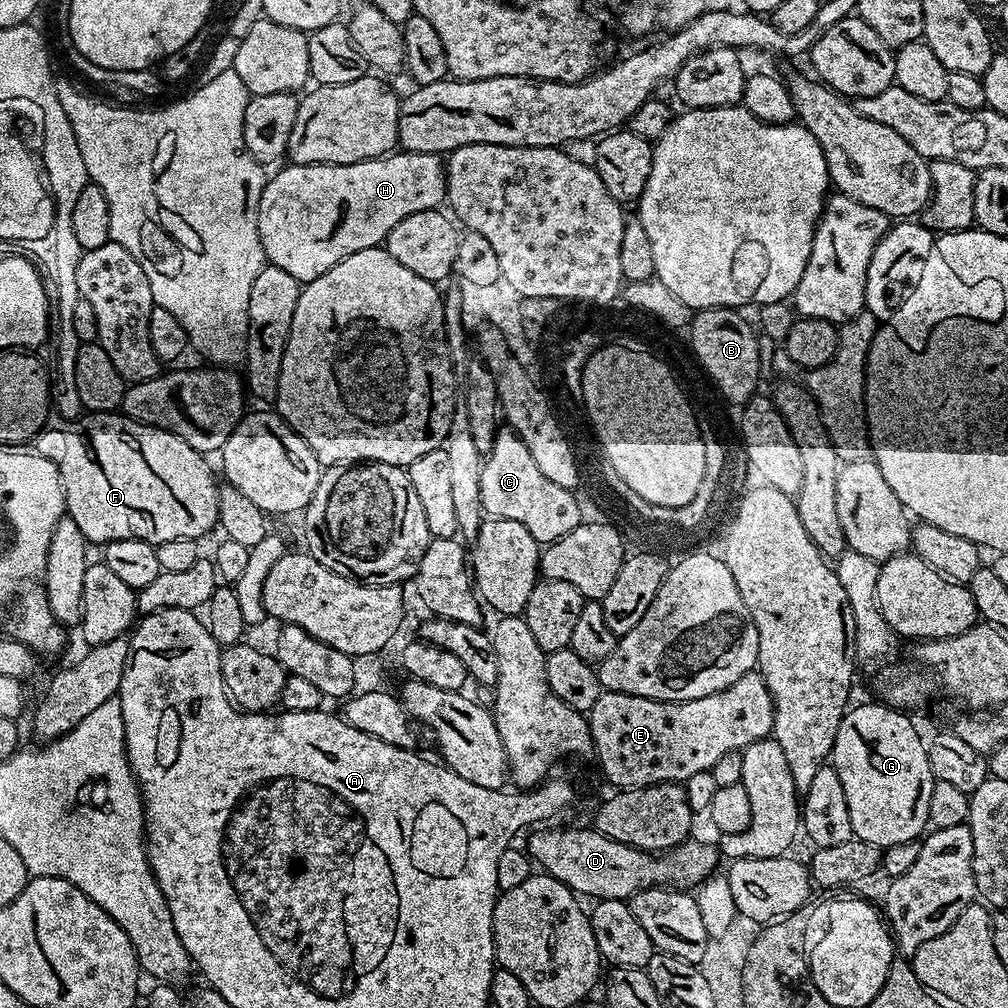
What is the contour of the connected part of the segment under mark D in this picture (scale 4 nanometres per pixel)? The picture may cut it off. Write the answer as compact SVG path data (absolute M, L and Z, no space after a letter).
M544 826L539 830L533 831L526 843L526 851L537 865L540 864L545 873L554 878L558 878L558 882L562 882L573 892L584 896L596 896L597 901L602 900L622 900L627 901L634 894L638 894L644 888L653 886L671 886L681 890L692 890L704 883L709 876L717 871L716 863L722 860L721 853L718 851L717 845L703 844L700 840L689 838L678 847L659 854L655 852L643 852L634 846L626 846L622 842L614 842L610 838L606 838L601 834L588 828L552 828L556 826Z

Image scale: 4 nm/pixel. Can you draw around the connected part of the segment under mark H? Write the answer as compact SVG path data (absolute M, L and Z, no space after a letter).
M396 150L377 160L353 164L289 163L287 167L264 185L256 211L258 238L262 242L265 261L286 270L286 274L301 282L326 274L326 270L350 258L350 254L358 254L358 250L381 247L390 230L394 230L402 218L422 210L439 209L448 194L446 164L435 152Z

